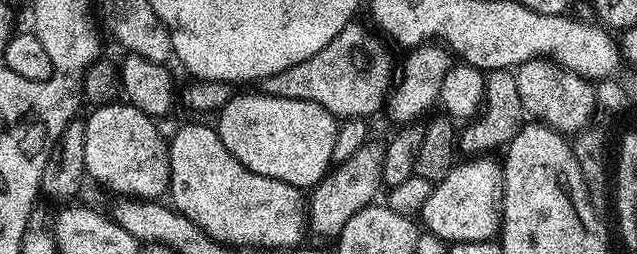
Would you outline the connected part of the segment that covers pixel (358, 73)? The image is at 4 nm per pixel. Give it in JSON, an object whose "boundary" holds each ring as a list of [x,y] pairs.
{"boundary":[[[353,21],[326,45],[326,49],[318,49],[314,57],[306,57],[306,61],[298,61],[298,65],[290,65],[290,69],[282,69],[282,73],[274,73],[270,77],[259,80],[259,94],[270,97],[286,97],[290,101],[314,101],[325,107],[328,112],[341,120],[368,119],[376,110],[385,106],[390,88],[394,83],[394,67],[392,59],[379,45],[368,36],[366,28],[360,21]]]}

